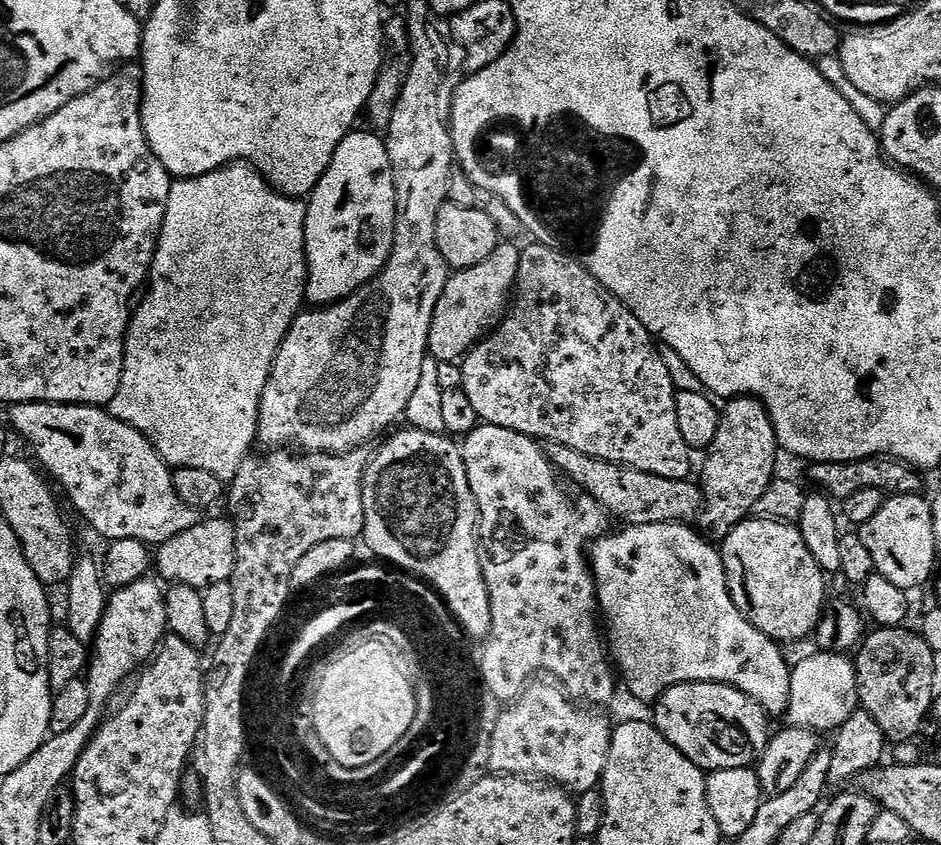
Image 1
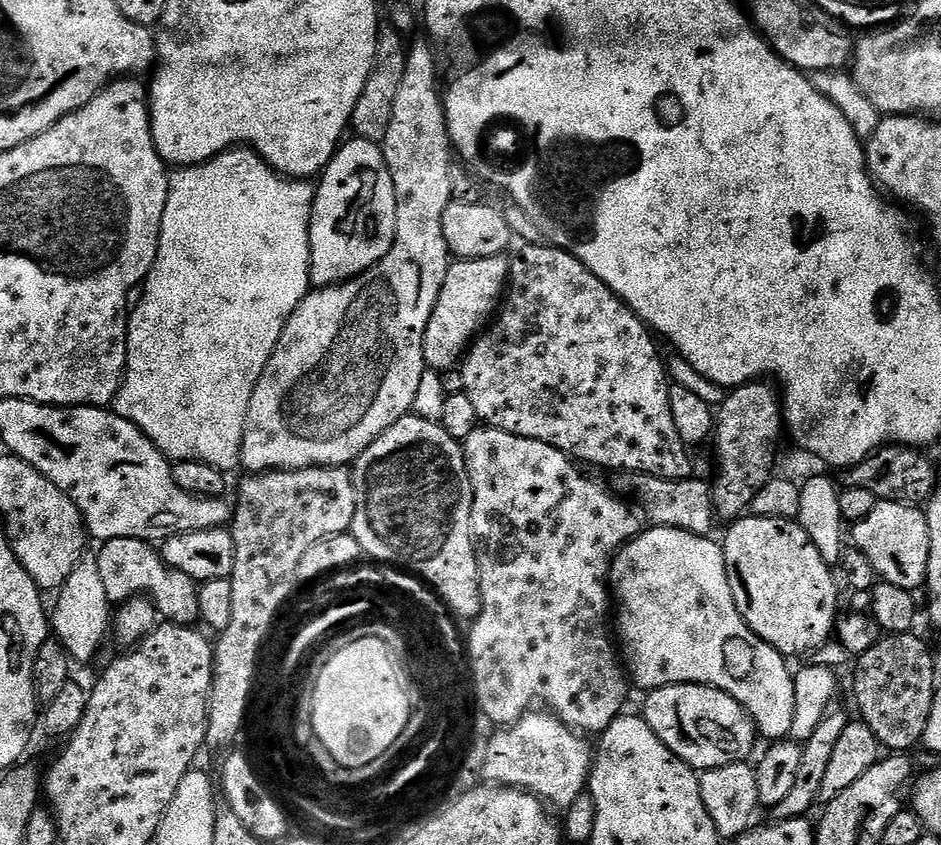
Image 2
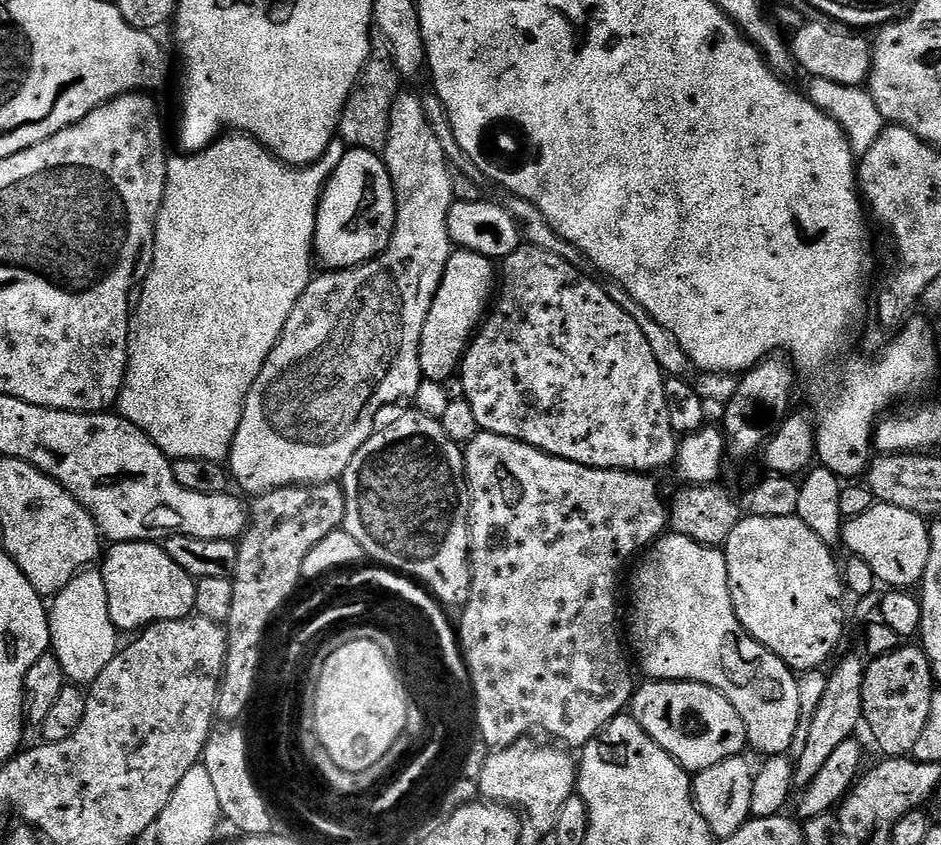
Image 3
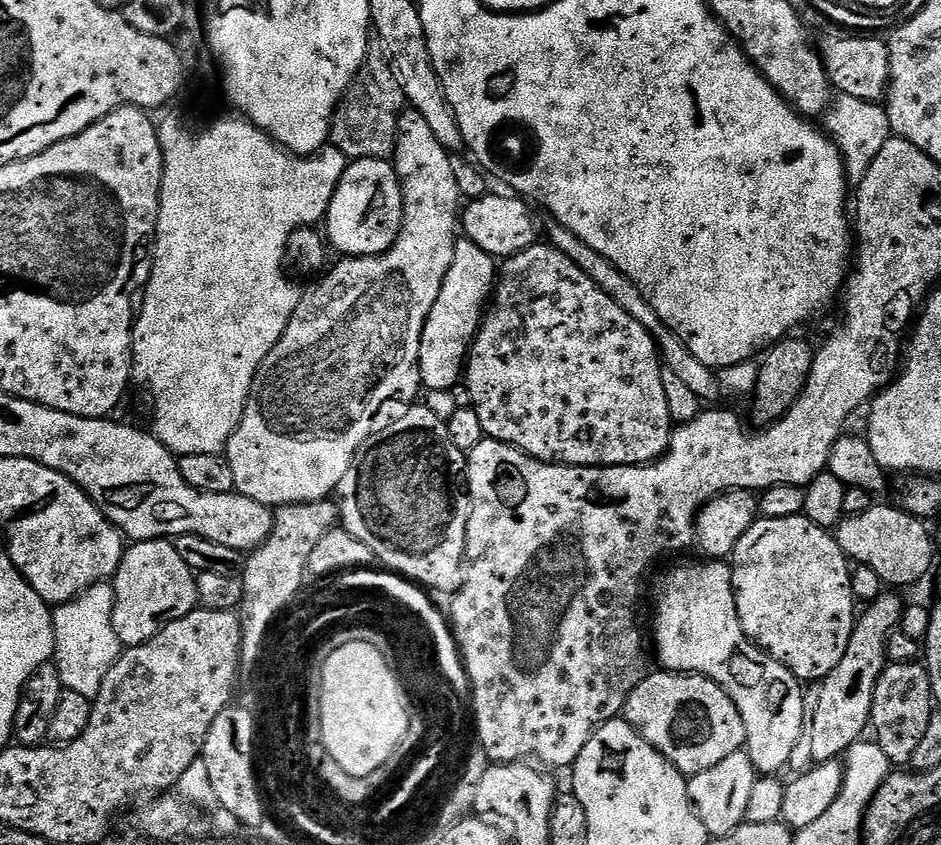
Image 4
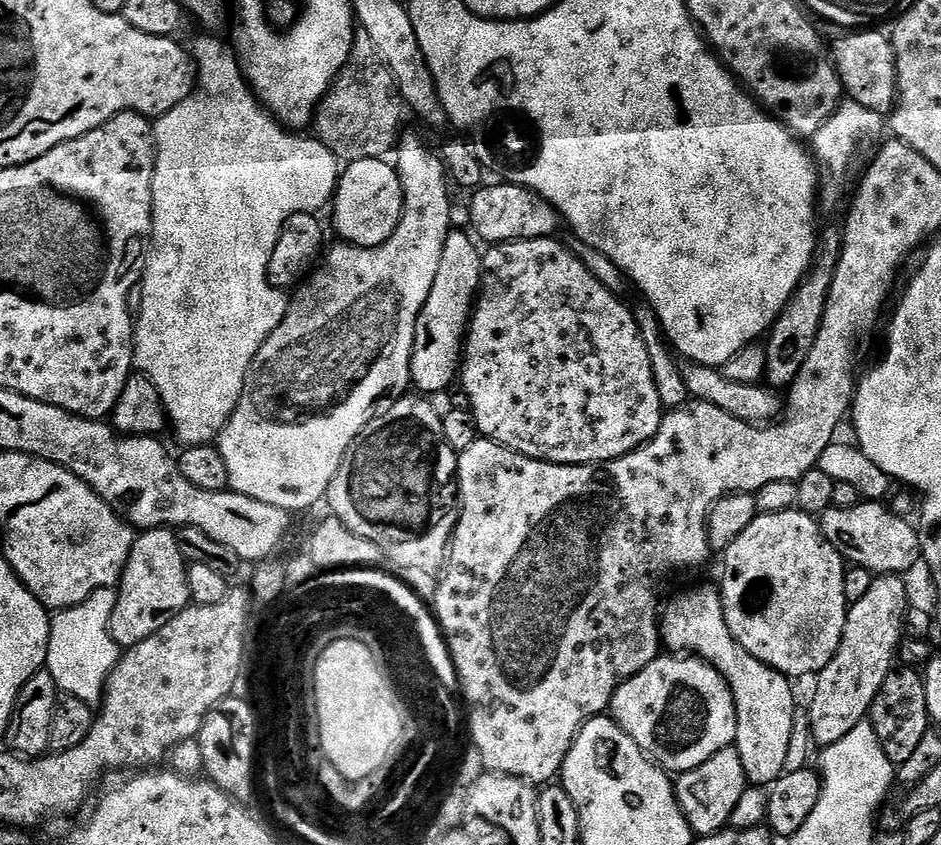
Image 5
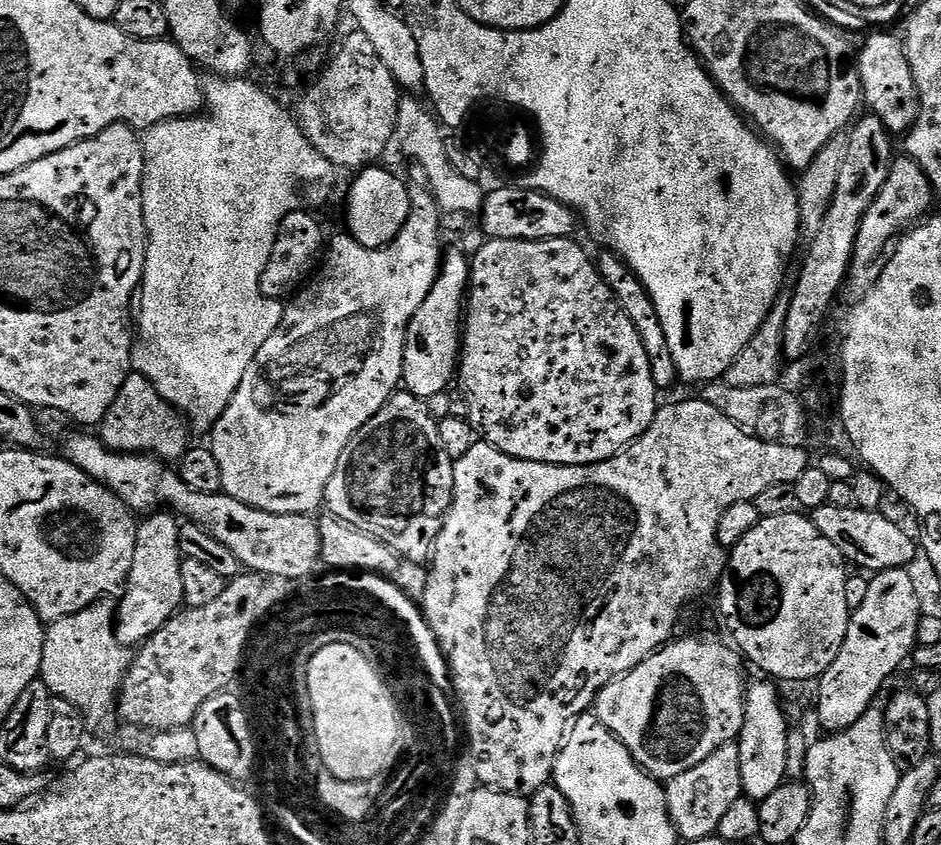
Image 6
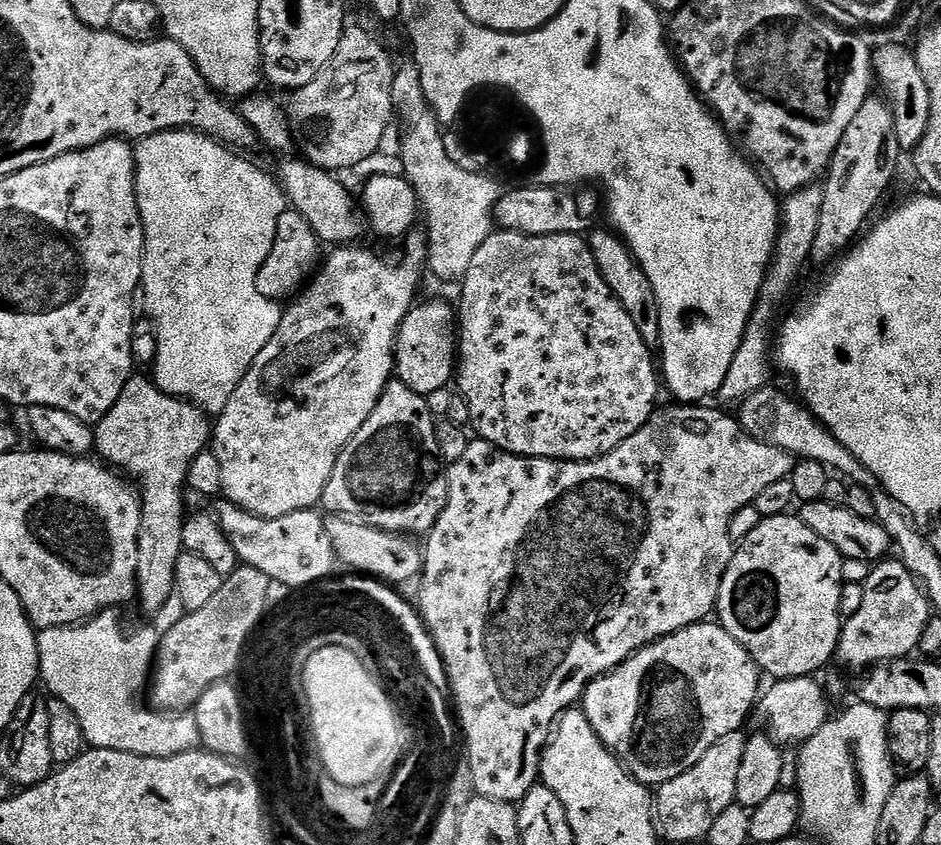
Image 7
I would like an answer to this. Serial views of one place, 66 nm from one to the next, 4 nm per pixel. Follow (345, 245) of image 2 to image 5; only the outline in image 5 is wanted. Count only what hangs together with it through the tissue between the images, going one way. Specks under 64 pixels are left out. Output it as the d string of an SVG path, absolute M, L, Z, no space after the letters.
M384 158L351 161L340 173L334 197L335 208L336 232L341 241L354 244L360 250L385 244L394 234L404 212L404 188L395 167Z

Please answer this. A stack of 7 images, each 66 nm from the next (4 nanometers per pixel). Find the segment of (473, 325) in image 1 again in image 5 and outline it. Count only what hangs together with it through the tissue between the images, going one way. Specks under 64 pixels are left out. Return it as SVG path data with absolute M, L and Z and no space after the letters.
M465 231L466 233L458 232L449 234L446 238L444 261L442 266L438 266L438 278L434 278L432 293L430 298L426 298L426 306L422 306L422 314L416 323L414 350L412 351L412 384L415 387L420 387L419 391L424 394L447 392L453 387L452 383L454 385L457 383L474 305L479 297L480 285L484 279L484 257L481 249L476 249L477 241L467 231Z

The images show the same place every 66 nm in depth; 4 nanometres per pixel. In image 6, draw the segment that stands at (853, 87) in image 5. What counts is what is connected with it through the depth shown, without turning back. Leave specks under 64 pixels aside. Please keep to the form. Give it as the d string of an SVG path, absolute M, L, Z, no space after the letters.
M880 30L877 36L872 36L864 44L864 49L858 52L858 67L860 69L860 86L862 100L871 115L879 117L888 131L893 134L906 134L914 126L920 113L920 95L914 82L914 70L910 70L910 62L906 58L903 39L899 35L891 36L891 31Z

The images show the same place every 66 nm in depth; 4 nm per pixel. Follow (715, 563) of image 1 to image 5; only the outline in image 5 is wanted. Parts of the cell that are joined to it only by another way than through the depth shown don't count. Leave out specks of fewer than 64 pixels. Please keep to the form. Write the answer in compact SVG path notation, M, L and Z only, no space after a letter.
M704 584L701 588L688 588L681 596L672 600L672 605L662 612L660 635L663 643L668 644L673 653L695 654L699 659L707 660L724 675L730 686L736 703L736 742L734 747L740 752L744 773L752 786L771 786L784 775L788 766L788 755L794 746L792 731L796 728L796 696L792 693L793 681L778 670L766 666L754 658L734 638L724 613L724 602L720 597L719 587Z

